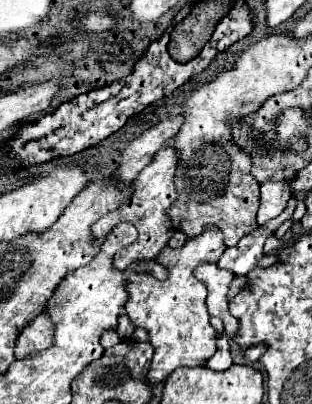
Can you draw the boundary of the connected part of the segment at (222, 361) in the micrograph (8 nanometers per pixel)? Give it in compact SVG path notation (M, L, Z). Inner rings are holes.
M218 335L218 351L206 363L206 367L214 371L226 371L228 365L232 365L232 355L230 355L230 349L228 349L228 337Z

